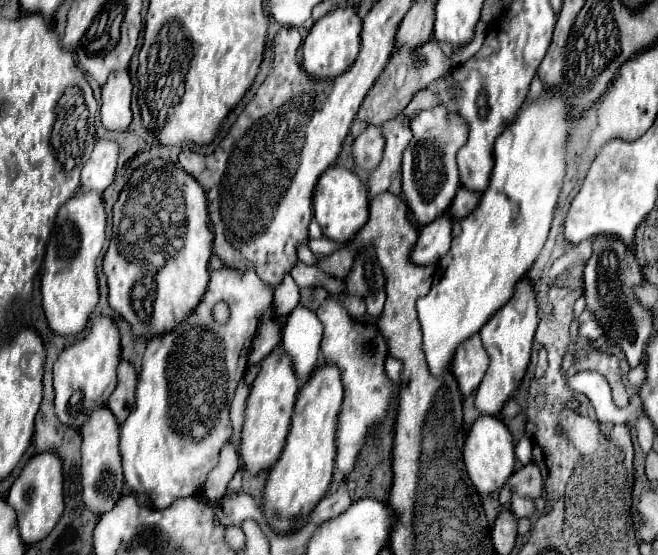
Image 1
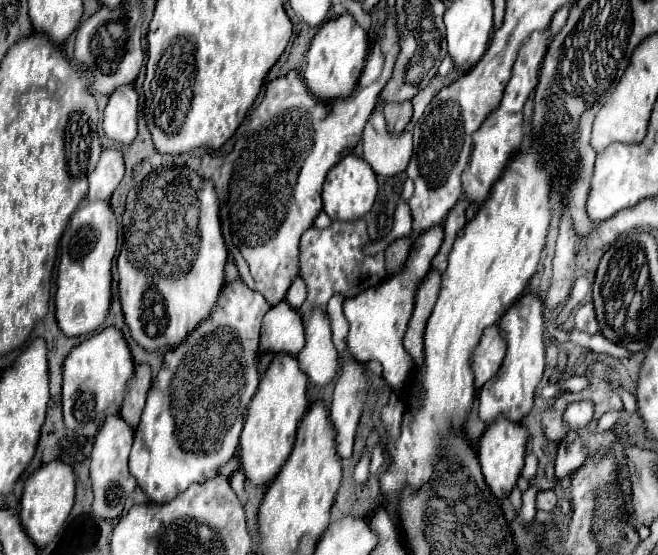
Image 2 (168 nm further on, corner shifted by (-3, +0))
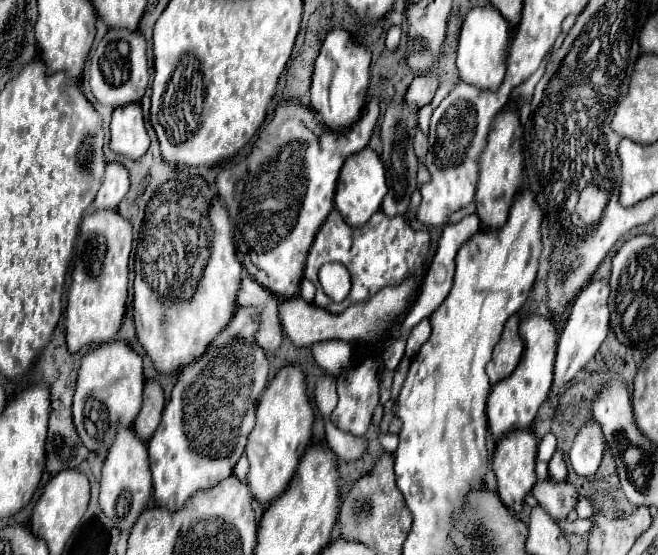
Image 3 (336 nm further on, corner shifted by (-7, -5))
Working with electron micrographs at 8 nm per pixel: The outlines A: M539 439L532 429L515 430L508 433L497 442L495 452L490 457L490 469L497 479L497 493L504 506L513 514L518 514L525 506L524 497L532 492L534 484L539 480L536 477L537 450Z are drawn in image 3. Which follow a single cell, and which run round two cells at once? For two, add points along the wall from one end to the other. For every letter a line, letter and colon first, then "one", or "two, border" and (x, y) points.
A: one

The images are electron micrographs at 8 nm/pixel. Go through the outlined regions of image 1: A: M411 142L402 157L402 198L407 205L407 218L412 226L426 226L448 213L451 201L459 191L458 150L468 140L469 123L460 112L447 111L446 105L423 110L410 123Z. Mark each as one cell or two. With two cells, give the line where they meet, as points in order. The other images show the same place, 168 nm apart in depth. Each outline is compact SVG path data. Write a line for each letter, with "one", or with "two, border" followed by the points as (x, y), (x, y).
A: one

